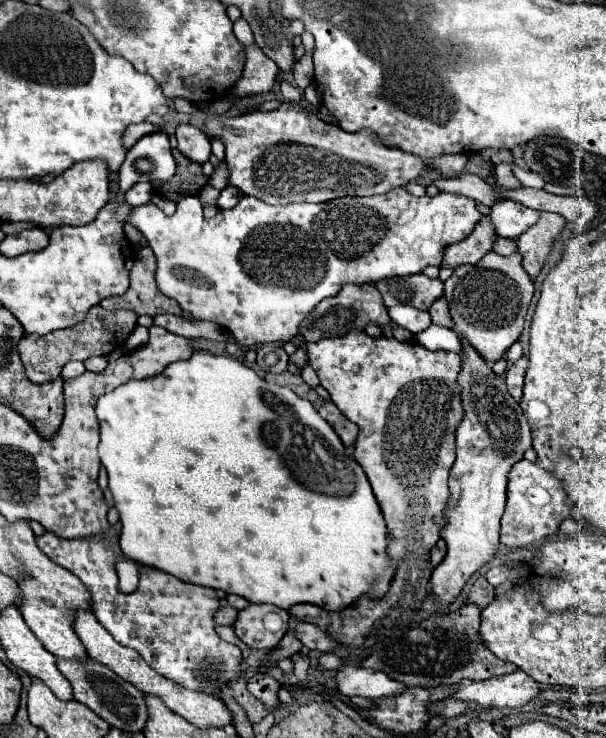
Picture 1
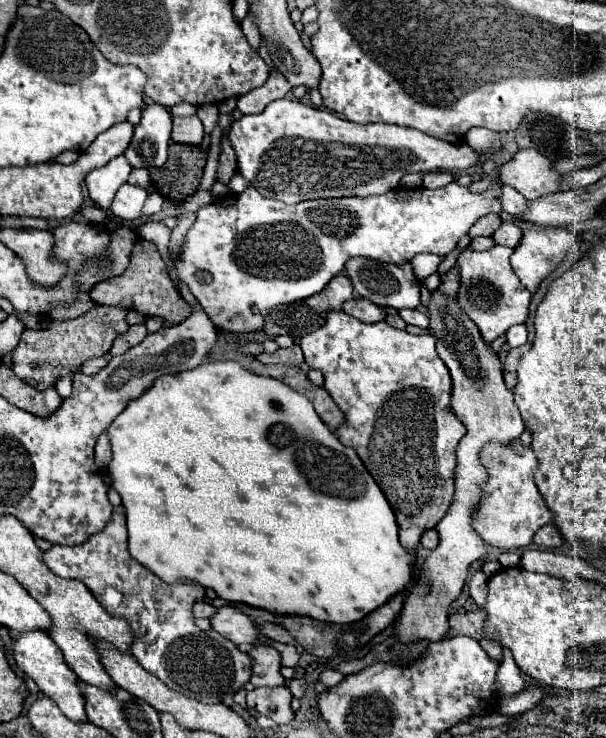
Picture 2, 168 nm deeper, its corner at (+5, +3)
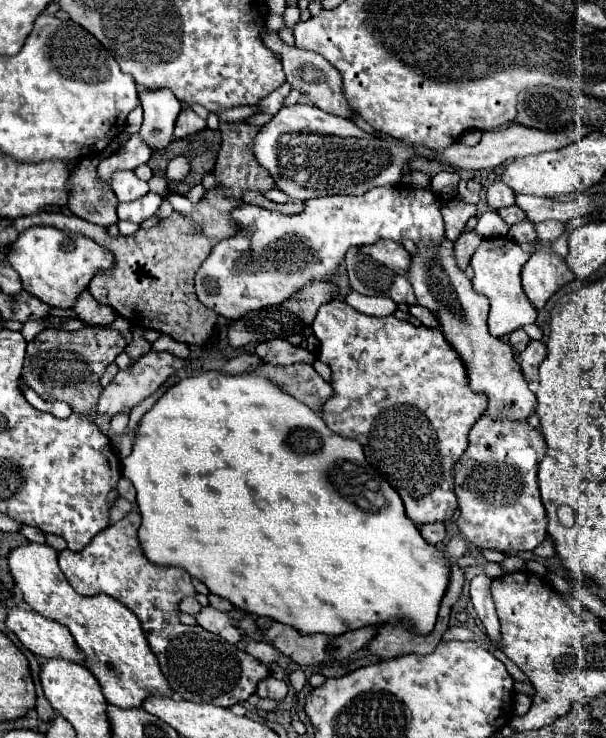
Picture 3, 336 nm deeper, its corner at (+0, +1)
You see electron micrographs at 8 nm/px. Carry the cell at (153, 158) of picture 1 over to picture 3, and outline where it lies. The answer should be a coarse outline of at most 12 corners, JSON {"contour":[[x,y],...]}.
{"contour":[[170,89],[138,93],[140,135],[152,149],[172,141],[182,109]]}

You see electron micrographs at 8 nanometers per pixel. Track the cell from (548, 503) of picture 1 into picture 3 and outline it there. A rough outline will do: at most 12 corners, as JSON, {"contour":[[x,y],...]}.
{"contour":[[480,417],[456,463],[458,529],[504,555],[546,539],[528,421]]}

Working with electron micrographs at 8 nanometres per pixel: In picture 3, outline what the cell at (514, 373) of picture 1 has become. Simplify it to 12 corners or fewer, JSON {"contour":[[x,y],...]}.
{"contour":[[542,341],[518,355],[518,363],[528,381],[538,381],[538,367],[546,357]]}

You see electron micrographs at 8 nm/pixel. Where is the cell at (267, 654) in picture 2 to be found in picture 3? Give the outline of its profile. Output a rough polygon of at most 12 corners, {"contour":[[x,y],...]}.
{"contour":[[274,677],[258,683],[258,697],[282,701],[288,685]]}

